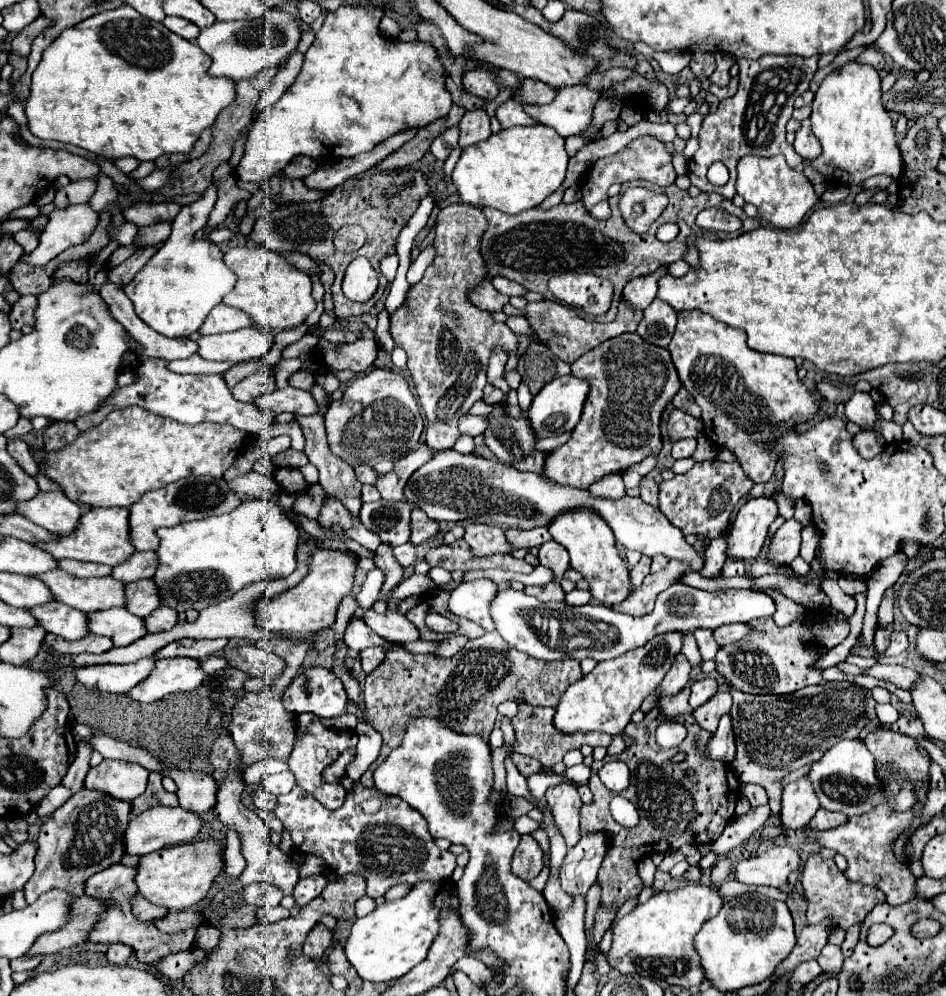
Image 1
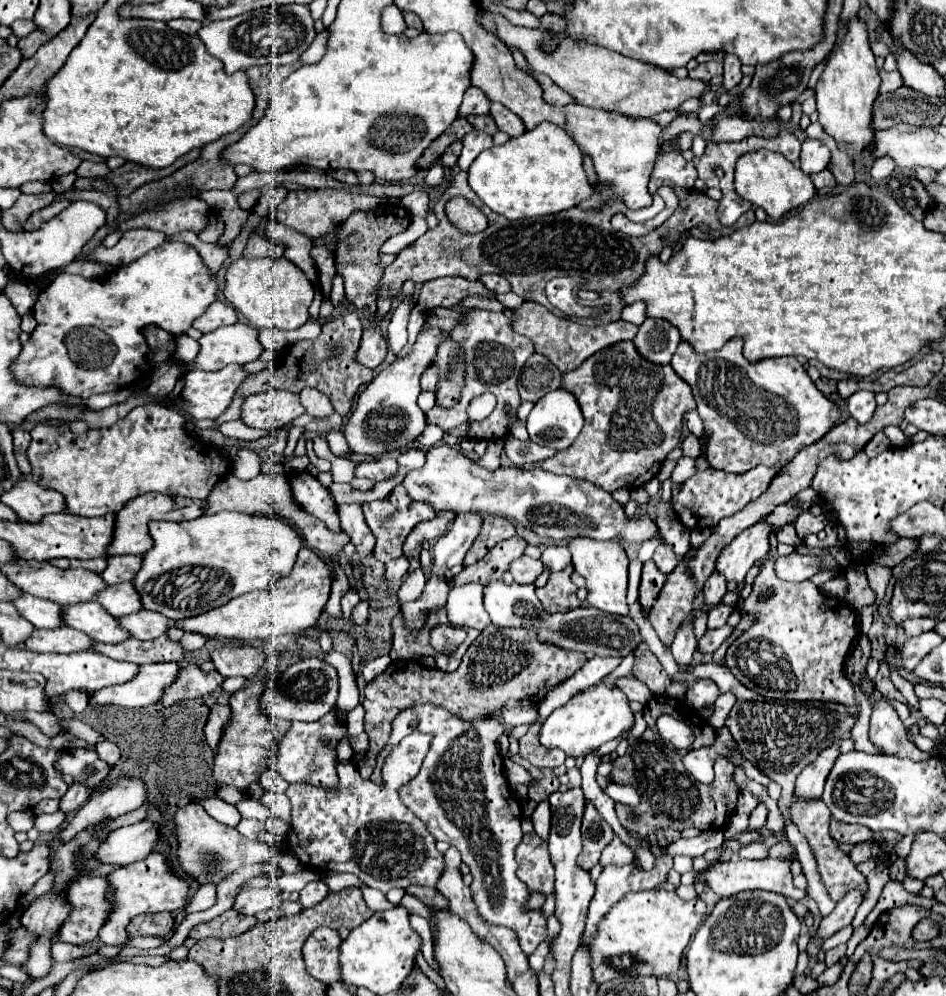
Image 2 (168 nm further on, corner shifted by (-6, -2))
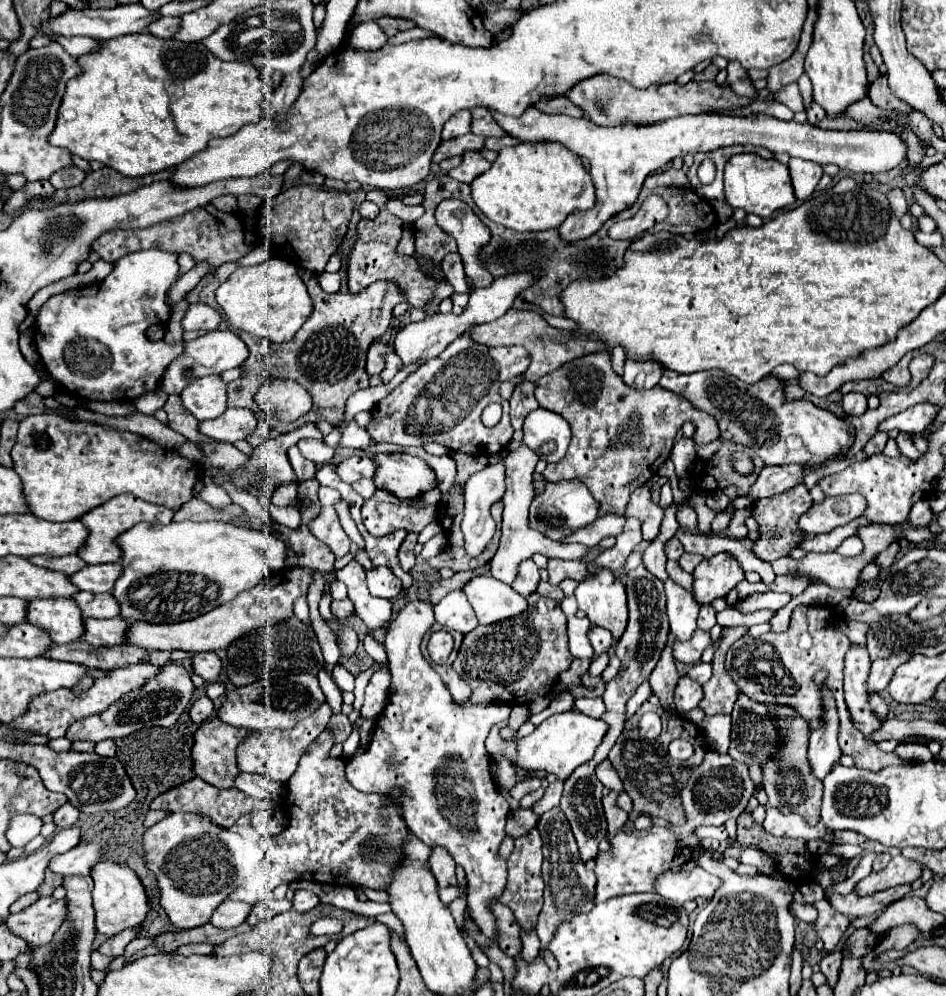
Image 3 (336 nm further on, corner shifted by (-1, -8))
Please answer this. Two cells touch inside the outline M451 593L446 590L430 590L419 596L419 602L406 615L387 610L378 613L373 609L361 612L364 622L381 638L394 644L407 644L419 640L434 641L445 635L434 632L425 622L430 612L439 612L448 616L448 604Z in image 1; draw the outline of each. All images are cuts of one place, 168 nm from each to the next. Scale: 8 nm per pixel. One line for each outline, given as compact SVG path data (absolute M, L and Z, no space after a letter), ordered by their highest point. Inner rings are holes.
M430 590L419 596L419 602L407 612L405 617L420 631L421 639L424 641L434 641L445 638L445 635L434 632L425 622L426 615L430 612L439 612L448 616L448 604L451 593L446 590Z
M373 609L361 612L364 622L381 638L394 644L407 644L421 640L420 631L401 612L387 610L378 613Z

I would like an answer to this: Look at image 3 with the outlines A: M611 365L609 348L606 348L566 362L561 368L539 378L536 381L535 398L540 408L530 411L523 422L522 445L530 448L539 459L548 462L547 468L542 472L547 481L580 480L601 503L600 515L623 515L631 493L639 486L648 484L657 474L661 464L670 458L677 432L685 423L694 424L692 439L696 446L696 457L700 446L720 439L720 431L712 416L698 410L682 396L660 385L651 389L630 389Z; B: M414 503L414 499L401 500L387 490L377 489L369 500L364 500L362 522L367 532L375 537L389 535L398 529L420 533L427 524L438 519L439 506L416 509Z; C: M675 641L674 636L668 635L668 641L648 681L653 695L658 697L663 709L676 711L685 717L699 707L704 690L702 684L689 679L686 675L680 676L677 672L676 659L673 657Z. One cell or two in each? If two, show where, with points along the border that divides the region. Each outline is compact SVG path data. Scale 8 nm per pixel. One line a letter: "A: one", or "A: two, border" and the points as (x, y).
A: two, border (540, 407), (562, 415), (571, 432), (564, 455), (558, 461), (548, 463)
B: one
C: two, border (682, 676), (673, 690), (673, 703), (676, 710)

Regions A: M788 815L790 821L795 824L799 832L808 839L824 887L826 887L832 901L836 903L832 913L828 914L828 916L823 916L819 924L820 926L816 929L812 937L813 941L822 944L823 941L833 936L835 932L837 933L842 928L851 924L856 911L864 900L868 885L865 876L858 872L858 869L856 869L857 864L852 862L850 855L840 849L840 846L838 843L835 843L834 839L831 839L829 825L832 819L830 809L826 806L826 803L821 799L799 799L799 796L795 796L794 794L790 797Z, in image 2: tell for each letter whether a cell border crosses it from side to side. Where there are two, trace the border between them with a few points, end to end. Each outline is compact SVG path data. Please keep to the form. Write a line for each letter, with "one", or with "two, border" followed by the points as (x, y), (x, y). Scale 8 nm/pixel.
A: two, border (864, 893), (857, 888), (848, 889), (836, 903)

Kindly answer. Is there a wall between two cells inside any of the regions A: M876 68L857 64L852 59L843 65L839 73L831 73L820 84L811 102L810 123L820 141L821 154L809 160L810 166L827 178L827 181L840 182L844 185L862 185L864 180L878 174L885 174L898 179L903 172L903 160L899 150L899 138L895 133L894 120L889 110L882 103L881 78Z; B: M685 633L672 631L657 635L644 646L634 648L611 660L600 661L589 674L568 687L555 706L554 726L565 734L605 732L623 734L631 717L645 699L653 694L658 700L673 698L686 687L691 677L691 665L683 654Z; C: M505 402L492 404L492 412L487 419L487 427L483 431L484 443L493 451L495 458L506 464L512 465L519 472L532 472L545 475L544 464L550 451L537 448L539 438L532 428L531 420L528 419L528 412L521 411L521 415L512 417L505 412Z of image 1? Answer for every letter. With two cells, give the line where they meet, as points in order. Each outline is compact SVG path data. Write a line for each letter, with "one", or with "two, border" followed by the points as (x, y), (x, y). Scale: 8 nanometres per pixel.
A: one
B: two, border (680, 653), (674, 658), (669, 670), (652, 691), (653, 693)
C: one

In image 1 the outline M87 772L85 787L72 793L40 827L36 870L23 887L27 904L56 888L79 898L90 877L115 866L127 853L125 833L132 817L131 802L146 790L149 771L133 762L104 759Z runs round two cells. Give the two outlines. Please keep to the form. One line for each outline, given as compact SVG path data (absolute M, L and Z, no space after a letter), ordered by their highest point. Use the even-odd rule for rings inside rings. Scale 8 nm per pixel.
M112 759L102 760L87 772L85 788L101 790L130 803L146 790L149 776L149 771L138 764Z
M82 787L72 793L72 797L40 827L36 870L23 887L27 904L33 904L41 894L56 888L70 892L75 899L82 896L85 882L90 877L115 866L127 853L125 833L131 813L130 802L113 798L104 791Z

